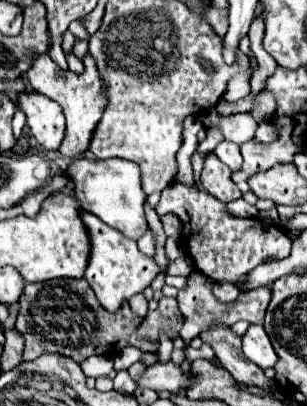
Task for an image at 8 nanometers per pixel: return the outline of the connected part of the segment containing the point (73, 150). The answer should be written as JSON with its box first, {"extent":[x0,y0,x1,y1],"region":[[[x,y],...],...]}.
{"extent":[27,54,103,158],"region":[[[39,54],[31,68],[27,70],[27,80],[29,84],[37,90],[43,92],[45,96],[49,96],[51,100],[55,100],[65,114],[65,138],[61,142],[61,152],[63,156],[75,158],[81,156],[87,150],[87,140],[91,140],[91,132],[99,120],[99,116],[103,114],[103,82],[99,80],[97,68],[93,66],[93,62],[85,62],[85,74],[75,74],[69,70],[61,70],[51,58],[49,54]]]}

